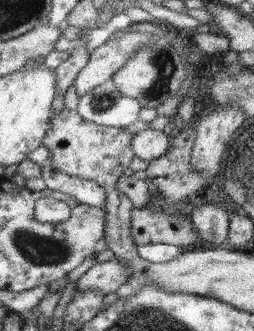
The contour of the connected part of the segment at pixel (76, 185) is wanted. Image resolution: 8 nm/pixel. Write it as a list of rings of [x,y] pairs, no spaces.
[[[50,162],[41,167],[41,177],[46,188],[73,196],[80,204],[104,208],[106,193],[97,182],[64,174],[57,171]]]

